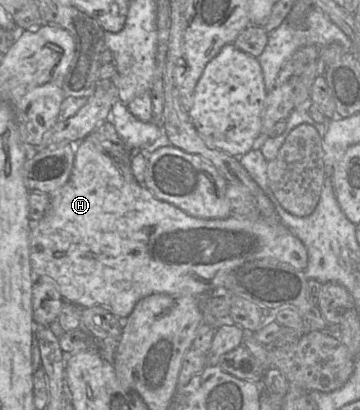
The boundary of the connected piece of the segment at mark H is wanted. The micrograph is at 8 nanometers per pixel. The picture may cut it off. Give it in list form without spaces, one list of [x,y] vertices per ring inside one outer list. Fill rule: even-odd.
[[[89,139],[75,144],[74,165],[68,181],[52,195],[50,205],[44,216],[37,222],[31,222],[30,229],[30,263],[35,279],[47,279],[54,283],[62,298],[80,308],[100,307],[107,309],[121,320],[125,320],[135,305],[143,298],[157,293],[175,297],[203,296],[219,293],[224,289],[226,277],[246,262],[264,258],[274,258],[287,263],[293,268],[304,270],[308,263],[306,247],[301,240],[282,222],[267,223],[263,218],[246,219],[229,216],[225,219],[201,219],[190,216],[179,208],[157,199],[143,184],[126,181],[112,163],[110,156],[98,149]]]

